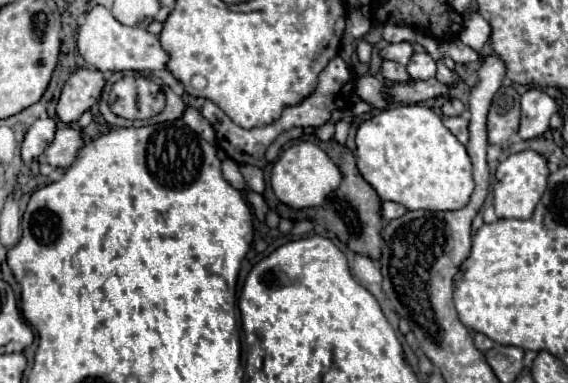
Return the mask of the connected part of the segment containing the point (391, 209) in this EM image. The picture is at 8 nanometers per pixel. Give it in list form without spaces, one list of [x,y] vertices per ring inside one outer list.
[[[385,201],[385,203],[383,203],[383,217],[385,217],[387,221],[399,219],[399,217],[405,215],[405,213],[407,213],[407,209],[405,209],[403,205],[399,205],[399,203],[393,203],[393,201]]]

